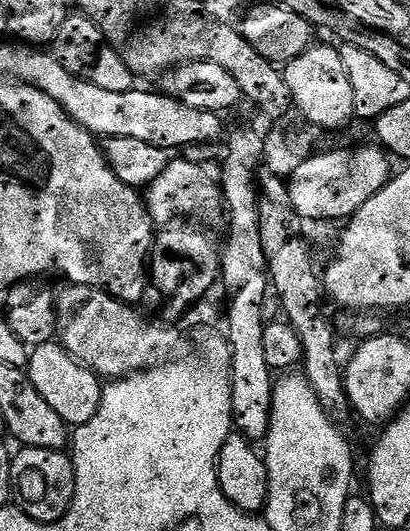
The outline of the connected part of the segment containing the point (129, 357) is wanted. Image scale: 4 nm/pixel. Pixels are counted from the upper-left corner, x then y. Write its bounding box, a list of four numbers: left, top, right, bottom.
[55,284,181,378]

